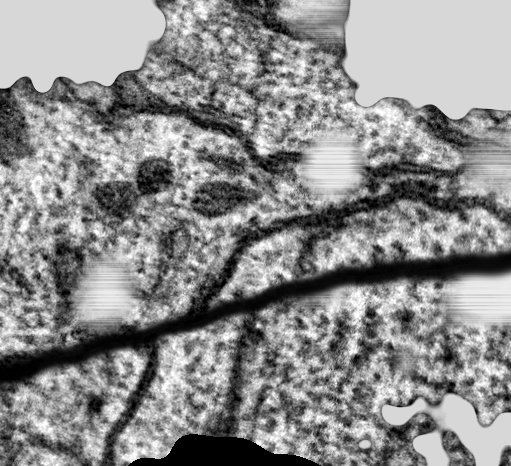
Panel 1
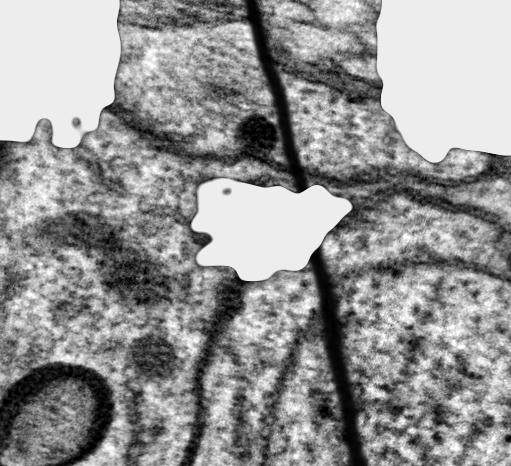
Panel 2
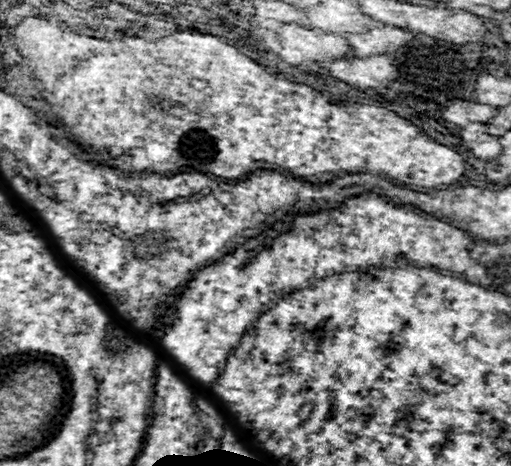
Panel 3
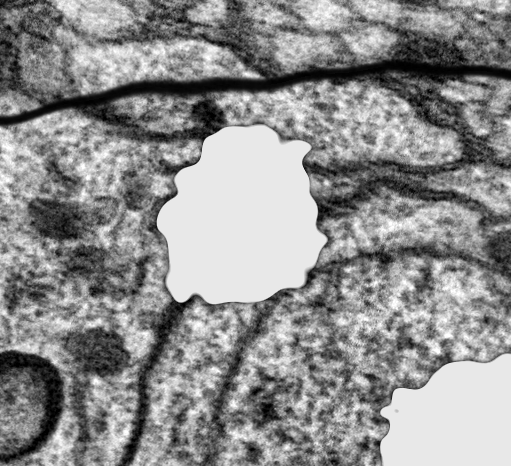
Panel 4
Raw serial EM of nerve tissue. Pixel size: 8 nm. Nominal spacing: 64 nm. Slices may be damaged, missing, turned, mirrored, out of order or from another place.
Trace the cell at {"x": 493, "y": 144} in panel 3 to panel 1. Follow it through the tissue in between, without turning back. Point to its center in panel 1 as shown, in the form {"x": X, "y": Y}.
{"x": 473, "y": 122}

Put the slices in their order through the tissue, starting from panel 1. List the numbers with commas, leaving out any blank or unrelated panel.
1, 4, 2, 3

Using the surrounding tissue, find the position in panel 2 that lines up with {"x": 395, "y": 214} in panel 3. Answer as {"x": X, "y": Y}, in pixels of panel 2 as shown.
{"x": 420, "y": 208}

